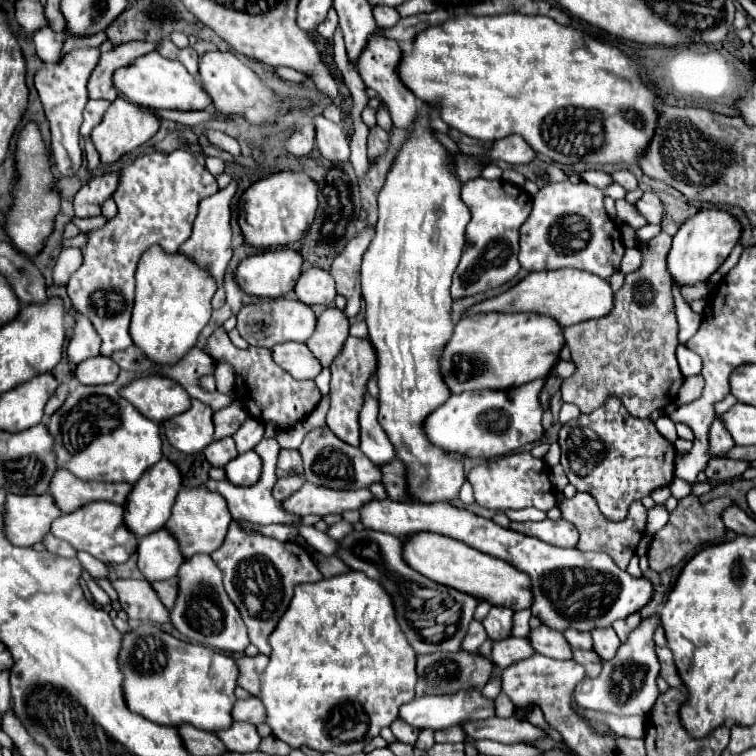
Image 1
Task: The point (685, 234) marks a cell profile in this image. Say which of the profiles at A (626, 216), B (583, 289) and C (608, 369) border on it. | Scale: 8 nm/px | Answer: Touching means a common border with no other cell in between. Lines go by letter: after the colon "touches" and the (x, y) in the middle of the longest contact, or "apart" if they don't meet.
A: apart
B: apart
C: touches (665, 262)

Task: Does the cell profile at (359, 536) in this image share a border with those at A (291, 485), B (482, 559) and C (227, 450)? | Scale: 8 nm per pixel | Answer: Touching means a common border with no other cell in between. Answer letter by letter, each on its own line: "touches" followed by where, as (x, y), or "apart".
A: apart
B: touches (435, 581)
C: apart

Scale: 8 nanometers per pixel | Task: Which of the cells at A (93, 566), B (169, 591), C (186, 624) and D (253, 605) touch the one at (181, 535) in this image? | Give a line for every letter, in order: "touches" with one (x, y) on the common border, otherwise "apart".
A: apart
B: apart
C: touches (196, 554)
D: touches (224, 538)

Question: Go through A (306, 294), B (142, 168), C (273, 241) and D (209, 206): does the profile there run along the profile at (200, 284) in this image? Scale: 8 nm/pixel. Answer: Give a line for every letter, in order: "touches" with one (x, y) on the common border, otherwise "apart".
A: apart
B: touches (135, 284)
C: apart
D: touches (209, 274)

